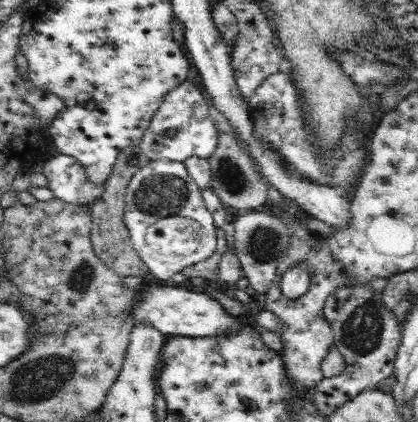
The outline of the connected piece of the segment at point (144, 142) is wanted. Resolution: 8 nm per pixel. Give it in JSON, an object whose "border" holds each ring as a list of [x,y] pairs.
{"border":[[[187,79],[177,84],[164,95],[163,103],[150,119],[138,145],[142,153],[151,160],[162,158],[175,162],[184,162],[192,156],[210,157],[218,145],[219,132],[208,114],[208,109],[200,86]]]}

